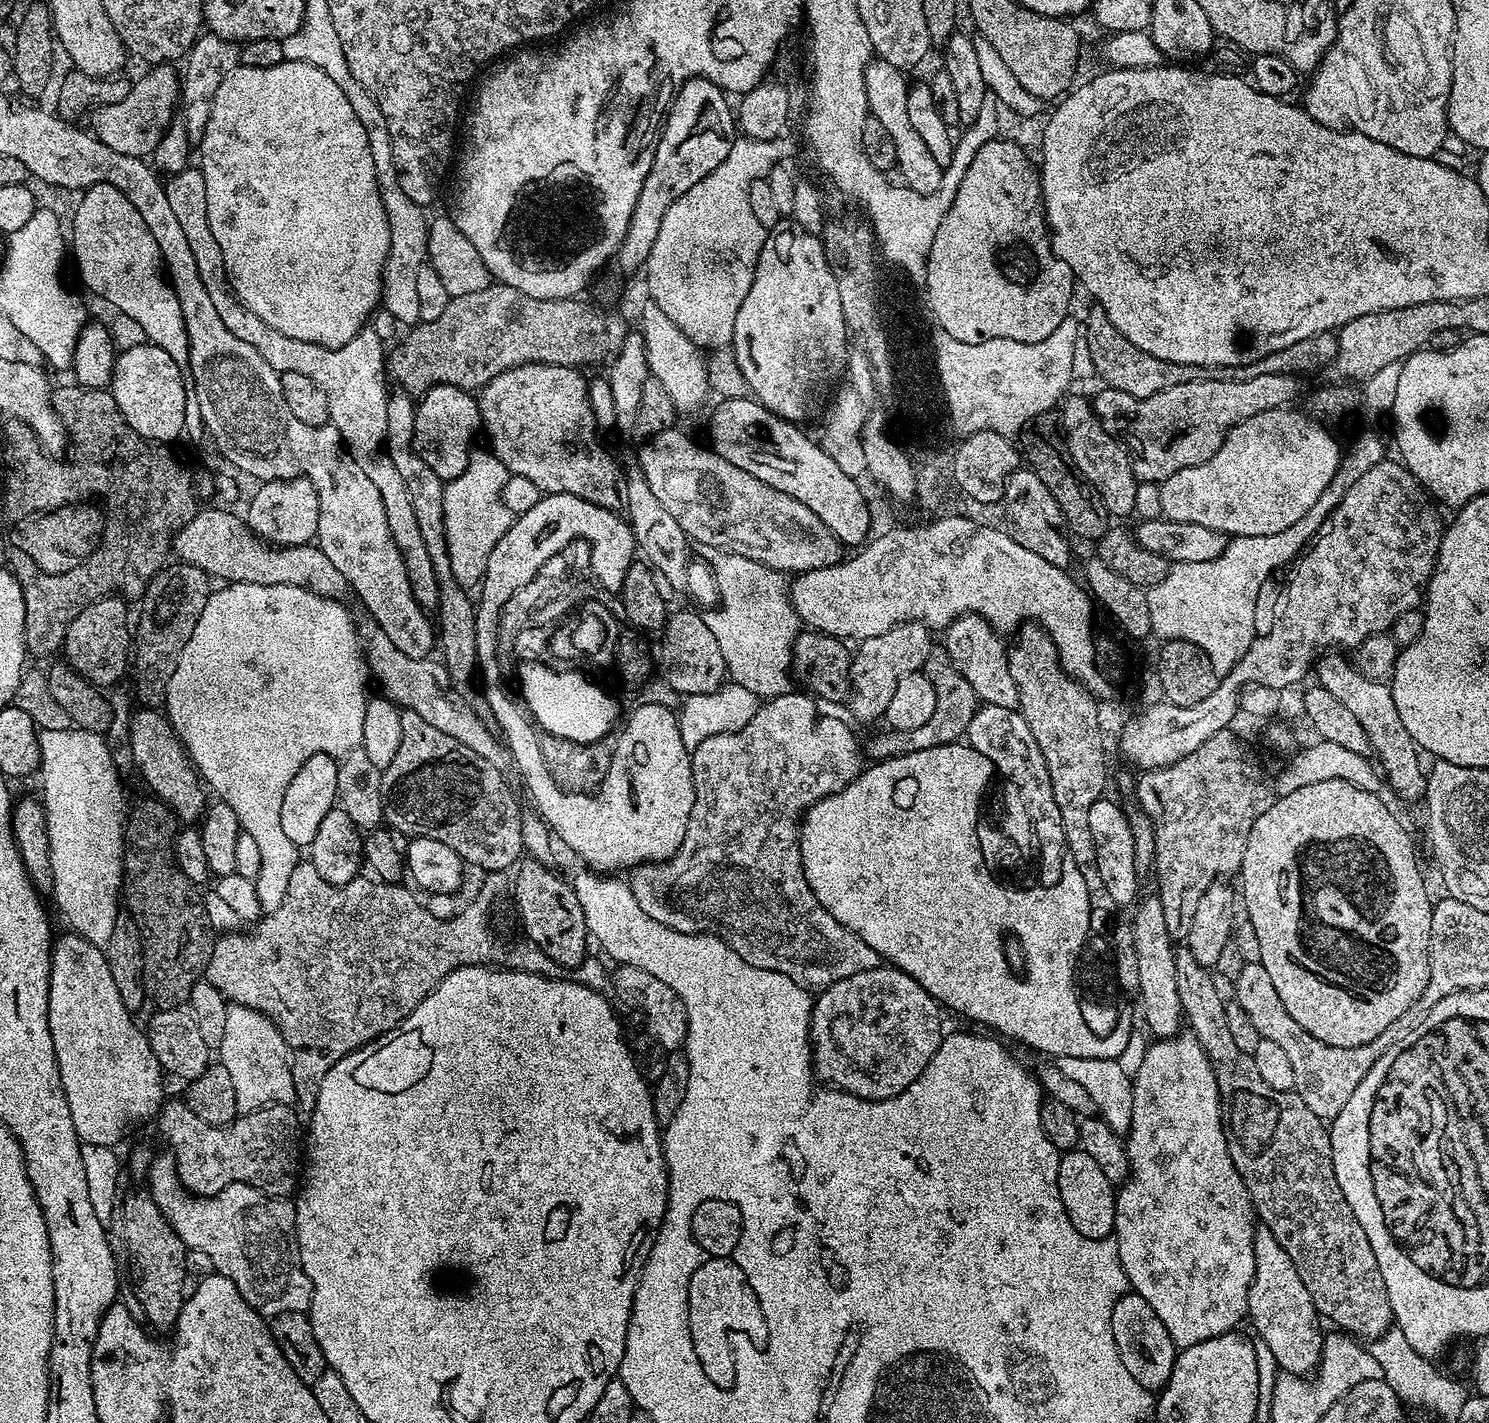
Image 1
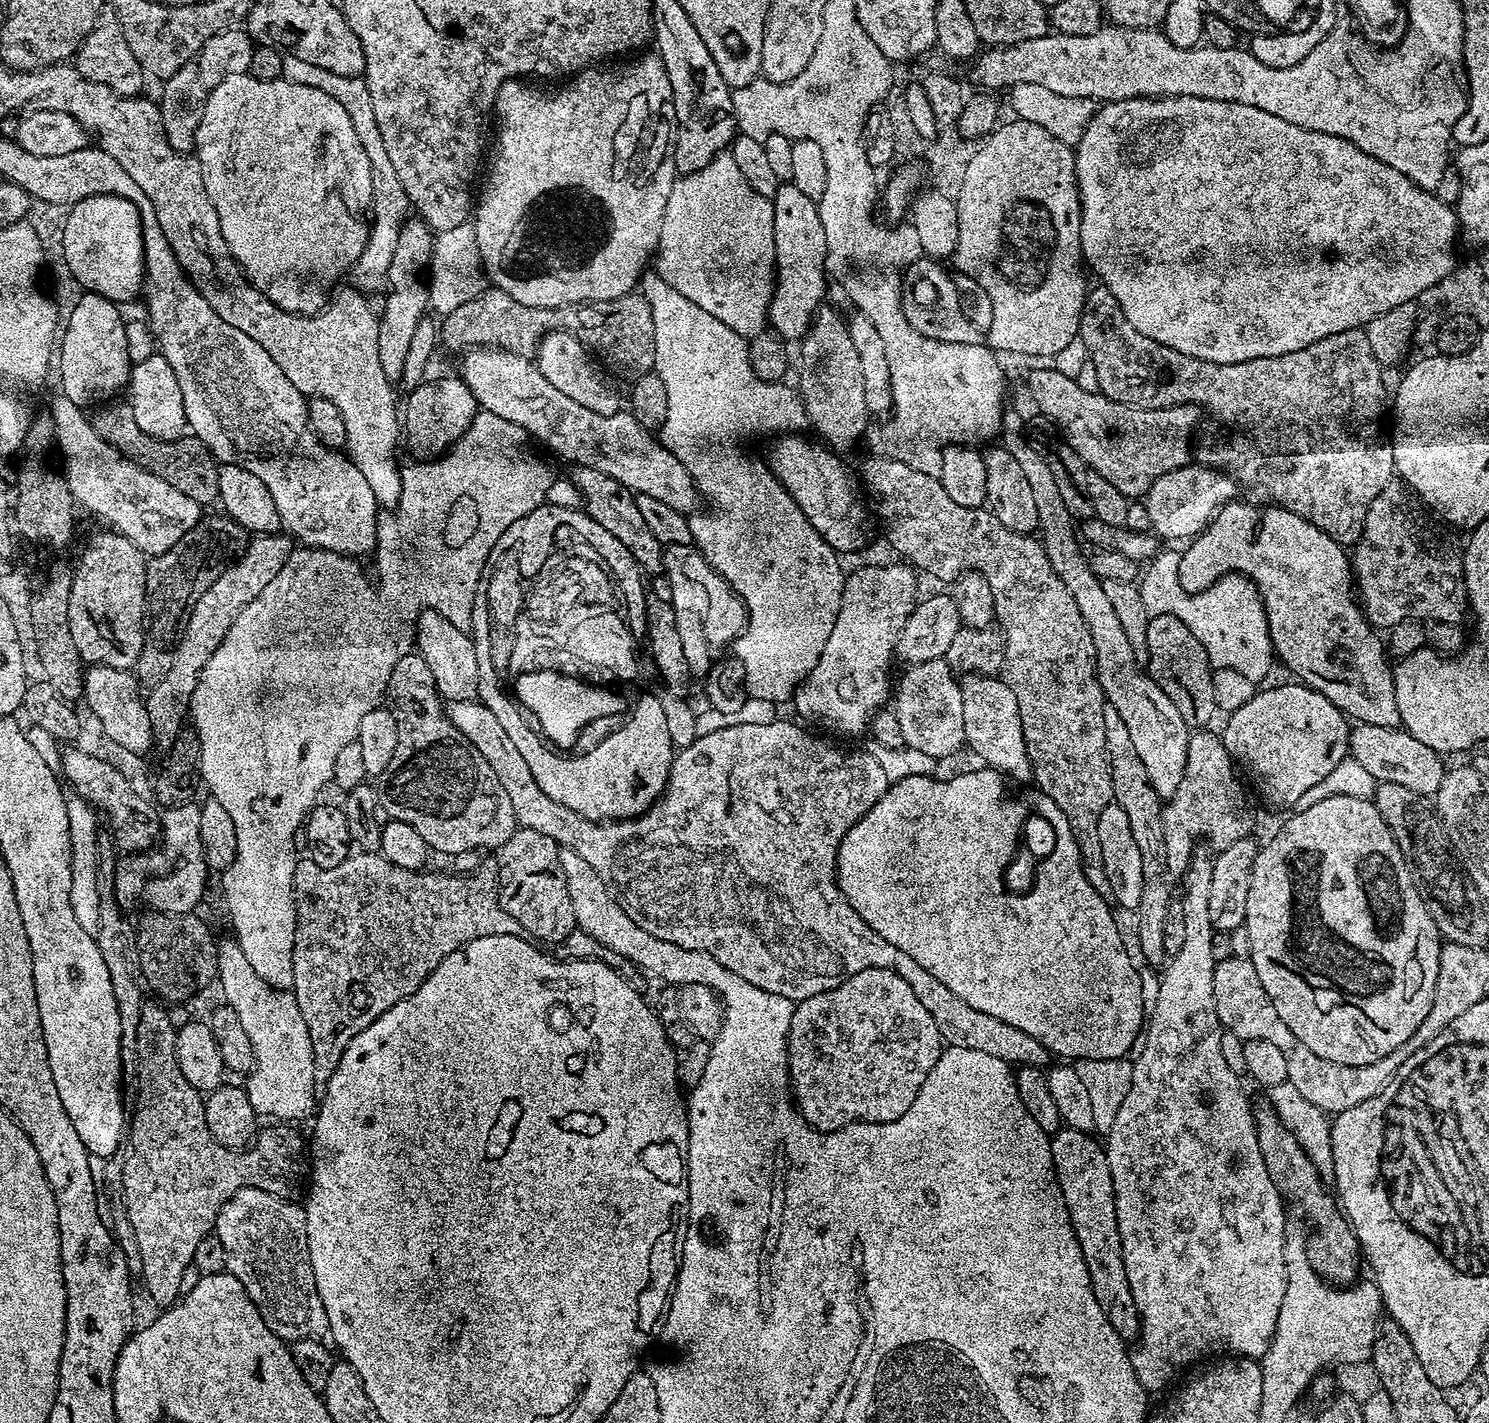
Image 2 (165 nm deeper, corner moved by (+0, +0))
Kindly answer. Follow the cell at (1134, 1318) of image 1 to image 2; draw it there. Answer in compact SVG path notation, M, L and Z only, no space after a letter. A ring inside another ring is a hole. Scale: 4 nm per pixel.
M1061 1127L1060 1131L1051 1133L1052 1165L1060 1187L1060 1199L1068 1211L1068 1221L1072 1224L1082 1258L1088 1267L1088 1277L1090 1278L1090 1287L1094 1290L1094 1298L1098 1302L1098 1306L1102 1306L1110 1326L1114 1326L1114 1330L1125 1342L1132 1342L1140 1335L1140 1315L1134 1306L1134 1298L1130 1294L1130 1282L1126 1278L1126 1270L1120 1257L1120 1235L1114 1210L1114 1186L1110 1178L1108 1154L1105 1145L1101 1141L1099 1144L1095 1138L1097 1139L1095 1135L1082 1130L1066 1127Z

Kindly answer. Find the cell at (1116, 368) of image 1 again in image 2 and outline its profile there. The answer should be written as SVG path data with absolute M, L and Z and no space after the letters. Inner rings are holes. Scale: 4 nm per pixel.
M1103 286L1085 291L1084 303L1080 315L1080 331L1078 339L1084 344L1086 356L1094 356L1093 371L1097 374L1099 392L1106 398L1110 398L1119 404L1129 404L1139 408L1169 408L1179 404L1195 404L1206 410L1206 416L1212 419L1216 429L1208 436L1208 445L1201 450L1198 456L1199 463L1216 469L1217 473L1227 474L1236 481L1237 485L1257 484L1266 495L1269 496L1273 505L1290 510L1298 514L1298 518L1306 518L1318 530L1330 534L1340 544L1345 546L1355 545L1359 540L1364 523L1366 522L1366 510L1370 510L1370 502L1382 492L1384 487L1393 483L1396 463L1391 443L1380 432L1380 412L1386 400L1386 388L1384 386L1384 368L1377 362L1374 352L1370 347L1365 329L1351 328L1339 331L1338 334L1330 334L1327 338L1320 338L1318 342L1303 347L1302 350L1288 351L1286 354L1271 356L1270 358L1254 358L1246 362L1234 362L1233 364L1219 364L1218 362L1206 362L1198 358L1190 358L1190 354L1178 354L1178 350L1170 350L1170 346L1162 346L1154 342L1154 338L1146 338L1146 334L1138 334L1130 322L1126 322L1126 314L1118 306L1118 302L1110 290Z

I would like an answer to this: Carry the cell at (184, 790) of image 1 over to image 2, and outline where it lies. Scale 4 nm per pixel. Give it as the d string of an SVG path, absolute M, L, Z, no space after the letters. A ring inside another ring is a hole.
M91 665L84 673L83 703L87 711L98 716L106 734L128 750L141 754L148 753L153 745L150 714L145 697L142 695L142 685L136 678L135 671L114 666Z

